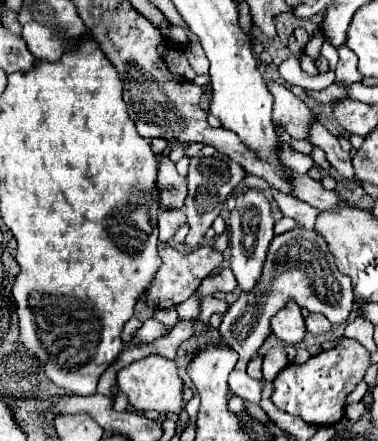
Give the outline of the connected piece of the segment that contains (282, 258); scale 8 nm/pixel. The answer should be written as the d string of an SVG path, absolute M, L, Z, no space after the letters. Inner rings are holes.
M291 229L283 235L275 235L271 247L267 249L267 259L263 265L263 275L259 277L259 287L255 287L251 295L241 293L219 325L219 333L223 335L225 343L239 355L237 365L229 375L229 388L235 395L247 397L247 401L255 405L259 405L261 401L261 387L264 386L265 380L251 379L245 373L245 367L251 355L255 355L255 351L259 351L263 341L271 335L271 317L279 309L283 309L287 301L295 301L299 307L305 307L311 313L323 313L333 325L345 323L353 311L355 297L351 279L339 273L325 239L315 231Z

